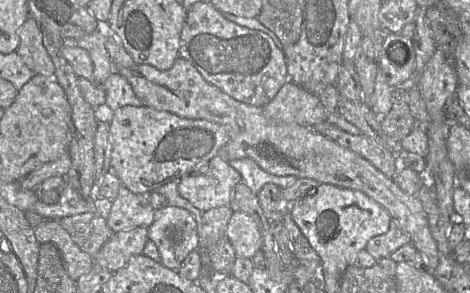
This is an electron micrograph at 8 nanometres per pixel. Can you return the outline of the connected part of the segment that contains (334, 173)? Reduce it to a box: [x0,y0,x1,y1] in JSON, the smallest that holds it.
[115,56,439,274]

